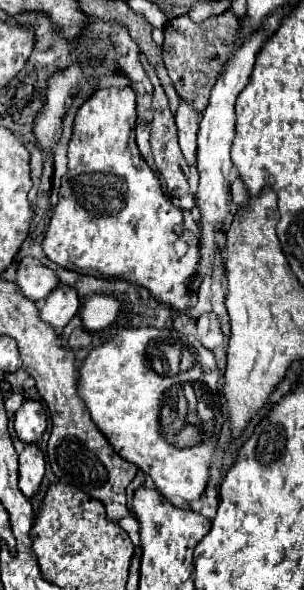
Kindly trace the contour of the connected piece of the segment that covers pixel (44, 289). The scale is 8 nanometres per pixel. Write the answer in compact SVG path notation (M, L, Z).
M24 257L16 267L16 285L30 301L46 299L58 285L58 277L52 269L44 267L34 257Z

